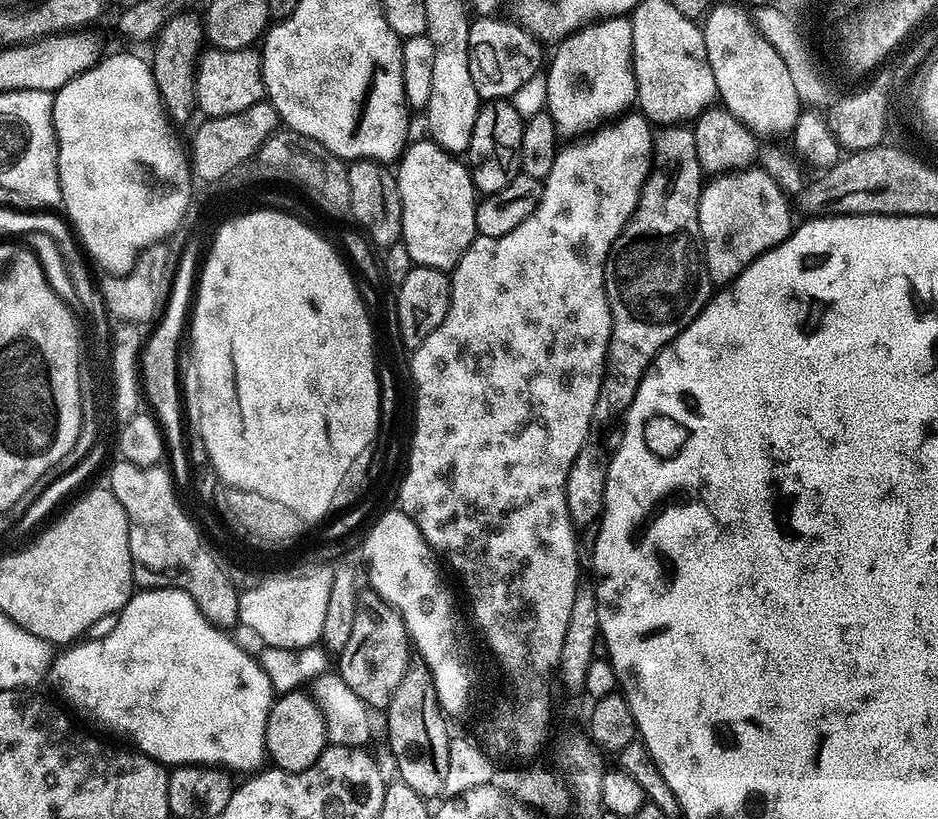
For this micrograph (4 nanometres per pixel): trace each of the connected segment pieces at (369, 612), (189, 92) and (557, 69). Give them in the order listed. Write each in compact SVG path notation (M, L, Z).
M372 594L363 601L362 607L356 611L354 631L350 633L350 642L338 654L340 668L338 674L358 694L372 710L387 709L392 695L398 690L402 678L408 673L410 659L410 641L408 631L400 615L385 604L379 596Z
M188 15L176 16L160 32L154 41L156 49L153 50L152 56L150 55L152 73L154 74L154 82L158 86L160 101L168 120L173 125L186 123L191 118L192 112L194 113L194 69L204 44L201 17Z
M627 15L623 16L607 16L604 19L594 19L591 23L585 24L578 28L575 32L569 34L564 40L555 45L556 53L551 53L550 63L546 68L546 111L548 116L556 123L556 131L564 138L578 138L583 134L589 133L591 130L598 128L605 122L611 121L613 118L619 117L625 113L628 107L636 104L636 79L632 73L632 21Z

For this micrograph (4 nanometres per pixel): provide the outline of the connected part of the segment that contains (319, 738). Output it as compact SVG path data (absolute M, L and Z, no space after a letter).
M297 690L279 695L273 701L267 718L265 751L271 763L284 772L298 773L309 769L323 754L329 743L328 728L319 701L305 692Z

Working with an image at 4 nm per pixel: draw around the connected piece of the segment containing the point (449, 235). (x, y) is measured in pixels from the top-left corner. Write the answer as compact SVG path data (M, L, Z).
M413 139L400 153L394 168L398 194L402 198L400 234L413 265L451 270L478 235L478 193L472 185L469 165L463 159L445 150L435 140L423 139Z

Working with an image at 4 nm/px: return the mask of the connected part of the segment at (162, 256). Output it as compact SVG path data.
M167 243L151 244L137 257L131 269L120 275L104 274L99 277L98 289L107 313L113 321L127 322L137 326L155 321L168 305L172 283L176 277L177 253L168 249Z

